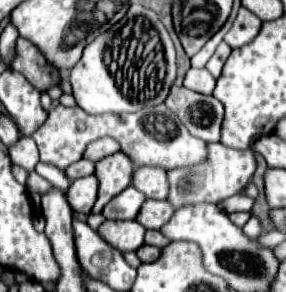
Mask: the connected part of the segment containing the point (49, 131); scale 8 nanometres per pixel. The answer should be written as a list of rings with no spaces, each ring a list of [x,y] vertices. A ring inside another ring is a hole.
[[[58,105],[50,109],[48,119],[44,125],[32,133],[32,139],[38,145],[40,161],[52,163],[60,169],[66,169],[68,165],[76,163],[80,157],[84,157],[86,147],[100,139],[100,137],[114,137],[122,151],[132,157],[134,165],[158,165],[164,169],[176,169],[176,167],[190,167],[196,163],[204,163],[208,157],[206,143],[202,139],[196,139],[172,111],[164,105],[146,107],[144,111],[136,113],[122,113],[122,115],[88,115],[80,107],[68,109],[64,105]]]

